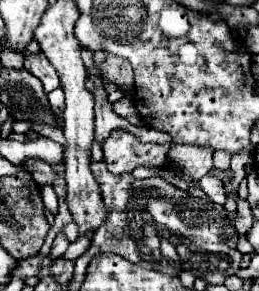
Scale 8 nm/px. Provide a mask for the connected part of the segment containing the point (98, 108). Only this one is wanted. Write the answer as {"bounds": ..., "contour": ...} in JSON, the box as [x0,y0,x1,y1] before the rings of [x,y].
{"bounds":[83,51,133,145],"contour":[[[83,51],[83,63],[87,65],[89,77],[95,83],[95,141],[99,145],[103,145],[103,141],[109,137],[109,133],[113,129],[127,129],[131,131],[133,125],[129,121],[125,121],[123,117],[115,115],[115,111],[111,109],[111,103],[107,101],[107,93],[103,89],[103,79],[99,77],[95,65],[93,65],[93,55],[89,51]]]}

